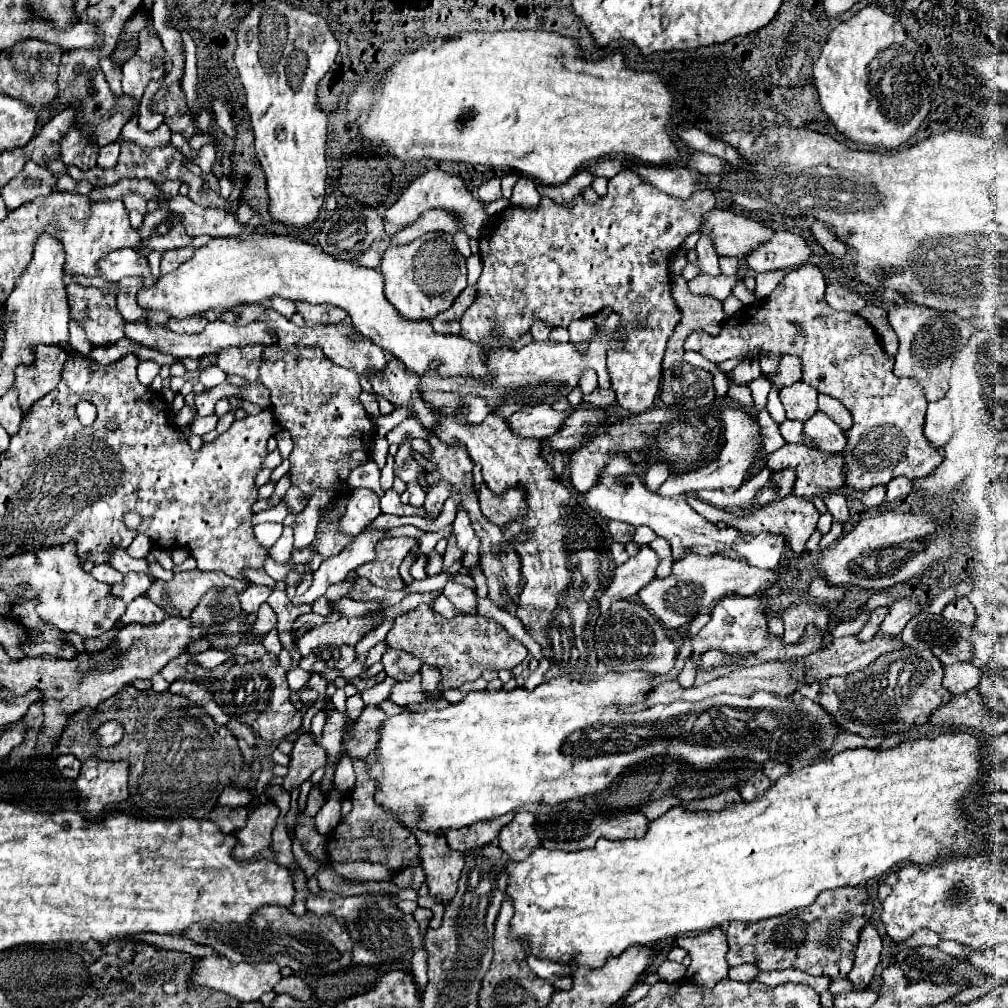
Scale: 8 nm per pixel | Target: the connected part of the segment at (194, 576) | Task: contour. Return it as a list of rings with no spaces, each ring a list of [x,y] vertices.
[[[184,571],[176,573],[172,581],[154,581],[154,585],[146,591],[146,595],[156,603],[156,605],[170,605],[180,617],[188,617],[192,609],[196,607],[198,599],[212,587],[232,587],[238,593],[242,593],[250,583],[244,579],[234,579],[226,573],[206,573],[206,571]]]

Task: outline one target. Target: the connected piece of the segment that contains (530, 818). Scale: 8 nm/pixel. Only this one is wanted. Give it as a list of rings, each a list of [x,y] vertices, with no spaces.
[[[528,811],[516,813],[516,817],[500,831],[498,845],[512,861],[524,861],[532,849],[540,845],[534,831],[534,815]]]

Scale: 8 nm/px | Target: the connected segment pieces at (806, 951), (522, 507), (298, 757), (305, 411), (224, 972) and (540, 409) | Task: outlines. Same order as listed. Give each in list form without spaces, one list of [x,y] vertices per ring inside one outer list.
[[[844,887],[820,893],[820,897],[808,907],[784,917],[772,917],[758,921],[756,925],[728,923],[728,953],[726,961],[734,965],[756,965],[760,971],[774,969],[800,969],[808,975],[836,973],[828,977],[846,977],[854,965],[854,953],[862,927],[870,921],[874,911],[872,899],[862,887]]]
[[[482,485],[478,489],[478,503],[482,515],[490,523],[496,523],[498,527],[506,525],[512,517],[520,517],[526,513],[526,501],[522,489],[510,489],[502,497],[496,497],[486,485]]]
[[[310,733],[300,735],[294,743],[294,749],[290,753],[290,765],[288,765],[288,775],[284,777],[282,789],[284,791],[292,791],[296,787],[300,787],[306,779],[310,779],[310,775],[326,765],[326,753],[322,747],[318,747],[318,743],[314,741],[314,737]]]
[[[278,345],[264,347],[262,361],[260,361],[260,381],[270,389],[270,401],[272,401],[272,415],[274,419],[292,435],[294,451],[290,453],[290,485],[298,487],[306,499],[312,497],[314,489],[336,489],[336,485],[344,485],[348,489],[346,481],[358,465],[364,465],[368,461],[368,451],[374,441],[374,423],[366,415],[362,403],[358,401],[358,395],[362,391],[358,383],[358,375],[350,369],[344,369],[336,365],[332,359],[328,359],[320,347],[298,347],[290,345],[286,349]]]
[[[202,957],[196,961],[194,971],[190,975],[190,983],[196,987],[210,987],[222,991],[238,1001],[258,1001],[264,993],[270,993],[274,985],[282,979],[280,967],[276,963],[230,963],[226,957]]]
[[[534,405],[526,407],[514,415],[508,417],[508,427],[518,437],[532,437],[532,439],[544,439],[552,433],[556,433],[566,415],[554,411],[550,405]]]

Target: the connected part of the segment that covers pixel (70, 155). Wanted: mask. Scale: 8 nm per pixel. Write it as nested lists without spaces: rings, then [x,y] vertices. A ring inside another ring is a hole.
[[[70,127],[60,141],[60,161],[68,167],[74,165],[82,171],[88,171],[96,165],[96,155],[98,147],[88,143],[88,139],[76,127]]]

